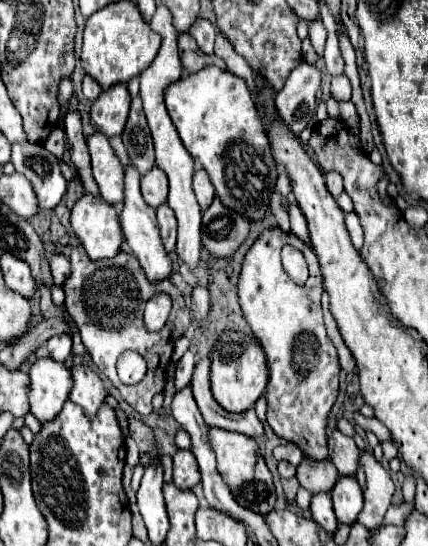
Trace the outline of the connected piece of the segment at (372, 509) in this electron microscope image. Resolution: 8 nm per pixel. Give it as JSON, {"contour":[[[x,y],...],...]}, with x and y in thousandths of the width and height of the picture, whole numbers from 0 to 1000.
{"contour":[[[862,830],[843,833],[829,874],[853,907],[853,929],[839,940],[834,954],[862,969],[881,969],[900,947],[904,929],[914,925],[914,910],[923,899],[918,881],[895,852]]]}

